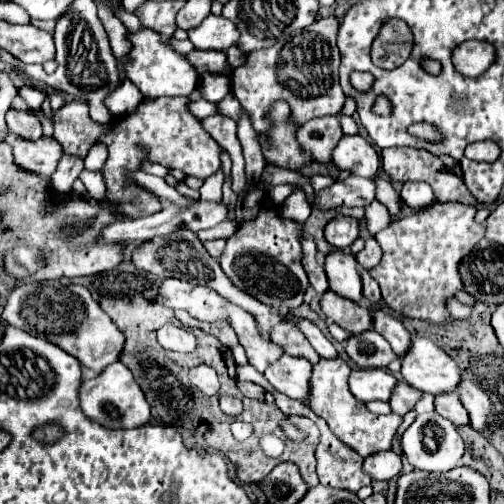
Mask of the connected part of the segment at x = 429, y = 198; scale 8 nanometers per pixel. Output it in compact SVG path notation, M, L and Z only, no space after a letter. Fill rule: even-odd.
M408 182L402 186L402 200L408 208L422 210L434 204L434 192L430 186L426 186L426 182Z

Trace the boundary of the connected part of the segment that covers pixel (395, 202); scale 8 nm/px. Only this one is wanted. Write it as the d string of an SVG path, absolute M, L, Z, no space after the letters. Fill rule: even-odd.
M376 178L376 182L378 182L376 200L380 200L380 202L390 210L392 216L396 216L398 210L400 210L400 196L396 194L396 190L392 188L392 184L390 184L388 180L384 180L384 178Z

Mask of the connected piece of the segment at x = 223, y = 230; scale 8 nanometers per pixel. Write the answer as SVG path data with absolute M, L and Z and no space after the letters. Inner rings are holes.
M224 221L220 224L210 228L210 230L200 230L198 232L198 238L204 242L204 240L216 240L216 239L228 239L238 229L236 221Z

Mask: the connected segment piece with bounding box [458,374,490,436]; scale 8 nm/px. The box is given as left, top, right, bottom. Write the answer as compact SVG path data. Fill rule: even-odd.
M462 374L462 382L458 382L458 396L470 414L470 424L488 436L486 418L490 412L490 400L486 392L468 374Z

